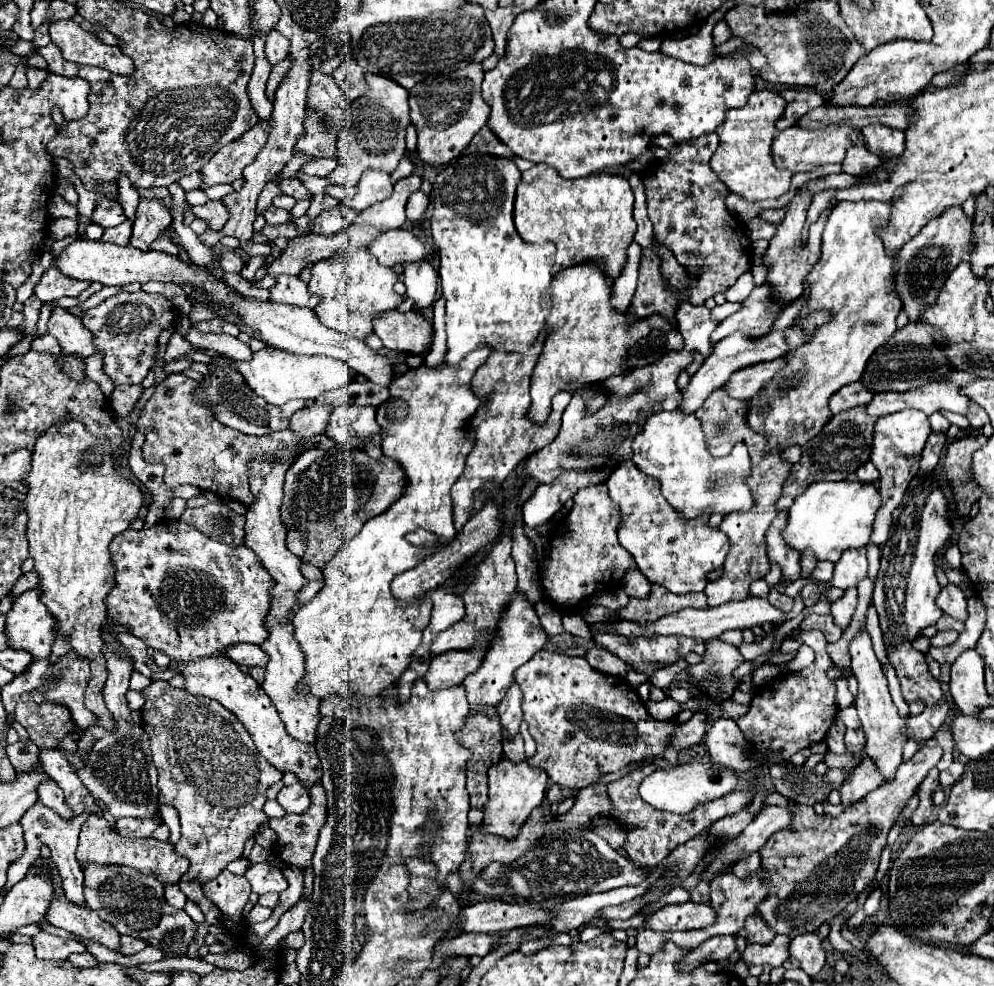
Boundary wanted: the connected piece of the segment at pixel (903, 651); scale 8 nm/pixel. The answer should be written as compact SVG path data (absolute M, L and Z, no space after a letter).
M909 642L899 646L887 646L887 660L895 668L901 682L905 702L923 702L925 706L937 706L939 682L927 670L921 652L913 650Z

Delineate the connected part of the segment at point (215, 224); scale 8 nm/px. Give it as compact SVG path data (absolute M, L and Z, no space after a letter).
M207 202L207 204L203 204L203 206L185 206L185 212L187 210L191 210L193 212L193 216L195 218L199 218L199 220L205 220L207 224L209 224L209 228L211 230L215 230L215 232L219 232L223 226L225 226L225 220L227 220L227 212L225 212L225 206L223 206L223 202Z

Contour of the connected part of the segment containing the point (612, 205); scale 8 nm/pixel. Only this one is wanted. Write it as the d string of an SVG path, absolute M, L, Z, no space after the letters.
M535 164L523 172L517 186L513 220L525 242L553 242L557 246L557 270L579 262L605 262L605 278L615 282L627 264L627 248L635 236L633 192L621 176L601 174L565 180L551 166Z

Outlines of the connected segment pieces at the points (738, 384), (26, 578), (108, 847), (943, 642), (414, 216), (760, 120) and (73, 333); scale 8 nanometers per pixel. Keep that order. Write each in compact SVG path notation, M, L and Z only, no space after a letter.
M777 358L773 362L759 362L757 366L747 366L745 370L737 370L737 374L733 374L733 378L729 378L729 382L725 384L725 390L729 390L729 396L731 398L749 400L783 366L785 366L785 360L783 358Z
M27 572L17 580L17 584L15 584L15 588L11 592L13 592L13 596L21 596L23 592L27 592L27 590L31 590L35 586L37 586L37 574L35 572Z
M89 816L79 834L79 846L77 846L77 862L81 862L81 870L89 864L117 864L117 866L131 866L137 868L145 874L157 874L157 880L167 886L167 884L177 884L181 874L189 870L189 860L181 858L175 854L173 844L169 842L157 842L153 838L143 838L143 840L127 840L119 836L113 828L109 828L105 818L99 816Z
M955 630L937 632L937 634L931 638L931 644L937 646L937 648L941 648L941 646L949 646L949 644L953 644L953 642L957 640L957 636L959 636L959 632L955 632Z
M415 192L407 202L407 220L411 222L419 220L425 214L427 206L429 206L429 198L423 192Z
M755 90L743 108L733 108L725 114L725 122L715 130L719 148L711 158L711 170L727 184L727 188L749 202L779 198L789 190L791 174L779 170L771 158L771 144L775 136L775 120L783 114L785 100L767 90Z
M55 308L49 318L49 334L53 334L63 354L75 356L75 358L87 358L95 352L95 346L91 342L91 332L83 326L81 318L75 314L69 314L65 308Z

